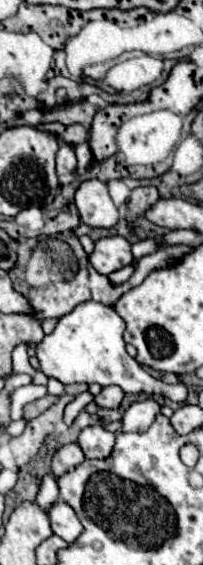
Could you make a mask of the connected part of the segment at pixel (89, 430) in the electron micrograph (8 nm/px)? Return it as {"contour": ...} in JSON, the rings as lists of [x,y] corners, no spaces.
{"contour":[[[95,424],[95,426],[87,426],[81,430],[79,438],[77,438],[77,444],[81,446],[85,458],[93,460],[103,460],[111,454],[113,450],[113,444],[115,444],[115,434],[107,432],[101,424]]]}

